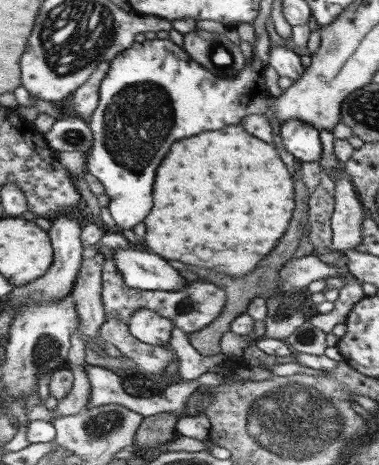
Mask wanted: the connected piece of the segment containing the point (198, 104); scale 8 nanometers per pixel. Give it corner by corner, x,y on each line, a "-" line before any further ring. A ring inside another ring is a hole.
169,38
136,42
111,61
111,70
101,85
100,105
88,119
89,126
93,129
94,143
92,149
85,153
85,172
95,175
105,185
106,193
109,194
107,209
120,229
132,229
150,215
154,207
152,191
156,183
156,169
168,155
172,143
198,135
202,131
216,131
226,126
240,125
247,115
265,113
270,93
266,88
264,70
264,63
253,55
249,62
245,61
243,68
235,76
214,75
196,61
184,46
176,45

